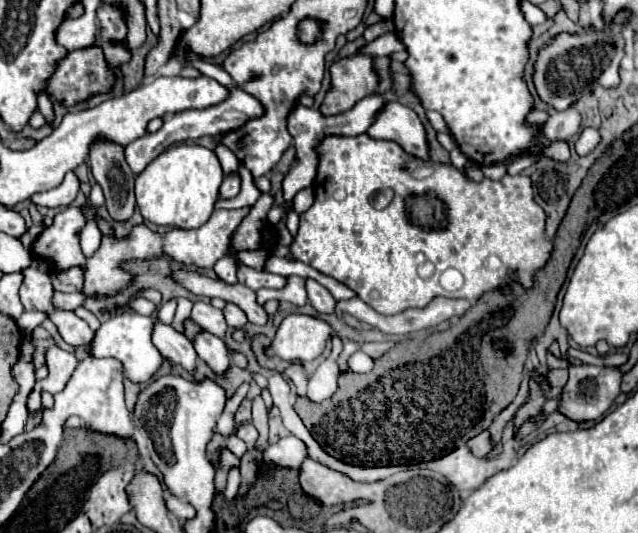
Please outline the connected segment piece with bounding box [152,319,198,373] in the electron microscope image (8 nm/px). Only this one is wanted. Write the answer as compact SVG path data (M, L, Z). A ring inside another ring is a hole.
M154 319L154 331L152 331L152 343L156 345L156 349L166 357L166 359L172 359L176 363L180 363L186 371L194 371L196 367L196 351L194 351L194 345L192 341L176 331L172 325L166 325L158 319Z

